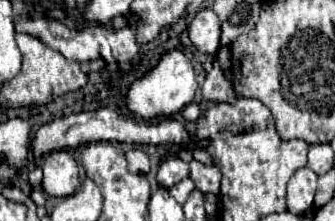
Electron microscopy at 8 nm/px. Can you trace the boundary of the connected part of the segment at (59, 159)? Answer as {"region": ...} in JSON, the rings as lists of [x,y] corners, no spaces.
{"region":[[[53,152],[43,164],[43,190],[55,198],[67,198],[77,190],[77,162],[67,152]]]}

